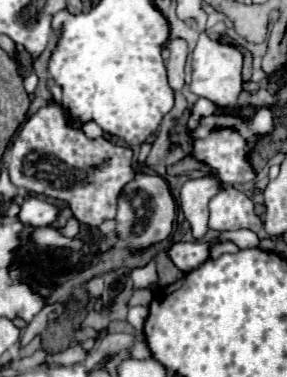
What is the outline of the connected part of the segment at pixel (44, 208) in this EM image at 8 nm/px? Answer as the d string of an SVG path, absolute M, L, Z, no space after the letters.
M26 193L24 195L24 203L20 205L20 211L18 211L16 217L26 227L34 227L34 229L48 227L48 225L52 225L56 221L58 207L54 207L48 201L44 201L42 197Z

